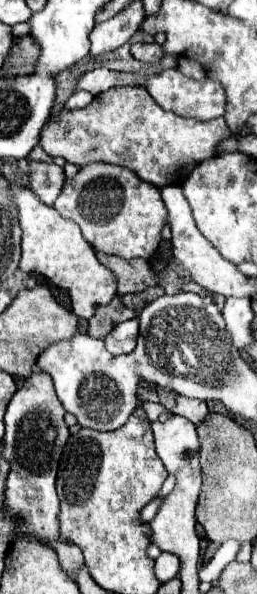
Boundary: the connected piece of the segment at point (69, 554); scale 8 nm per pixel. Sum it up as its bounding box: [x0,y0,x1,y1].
[52,542,84,578]

